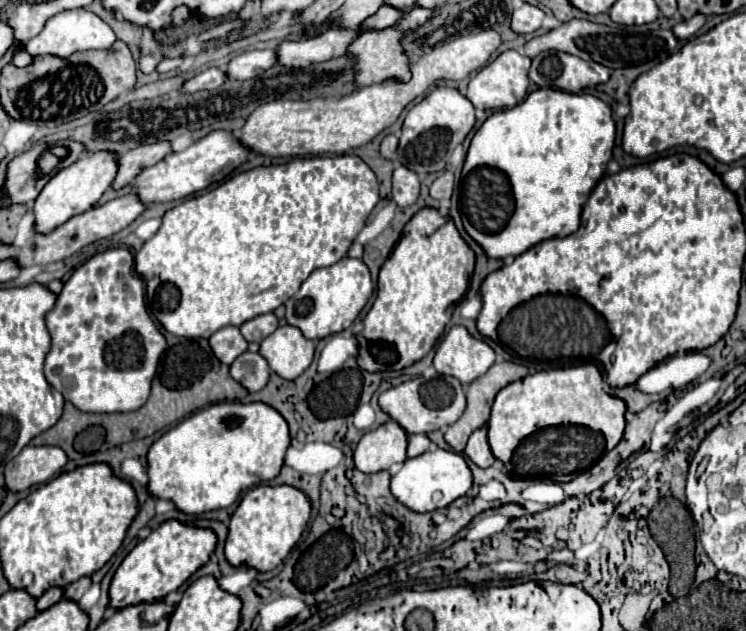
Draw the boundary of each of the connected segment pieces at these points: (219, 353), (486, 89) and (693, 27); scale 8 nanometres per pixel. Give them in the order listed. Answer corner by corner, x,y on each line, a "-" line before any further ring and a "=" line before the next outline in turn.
222,327
210,337
210,347
222,363
232,365
232,361
248,349
248,343
238,327
=
504,51
490,65
480,69
476,77
470,79
466,97
472,101
476,109
516,107
528,93
528,83
530,83
528,69
530,69
530,57
522,57
518,51
=
696,15
696,17
688,19
688,21
682,21
682,23
674,25
672,33
674,33
674,37
678,41
686,41
686,39
690,39
704,25
704,21
706,21
706,15

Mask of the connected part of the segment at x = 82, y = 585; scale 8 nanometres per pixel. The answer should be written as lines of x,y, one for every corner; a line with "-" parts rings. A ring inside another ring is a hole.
82,577
74,583
70,583
66,589
64,589
64,599
70,599
70,601
80,601
80,597
84,595
84,591
92,585
90,577

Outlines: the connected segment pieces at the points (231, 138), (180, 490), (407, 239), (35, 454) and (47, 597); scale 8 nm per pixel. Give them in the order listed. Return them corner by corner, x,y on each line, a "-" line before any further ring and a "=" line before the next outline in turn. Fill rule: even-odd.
212,131
204,139
190,145
188,149
178,151
178,153
174,151
174,153
166,155
162,161
158,161
156,165
144,169
144,173
140,173
140,177
136,177
134,185
138,189
140,199
146,203
184,199
192,193
198,193
202,189
210,187
212,183
218,183
224,177
228,177
234,169
238,169
248,159
250,153
252,153
252,149
246,147
240,141
240,137
234,135
232,131
=
224,401
224,403
216,403
216,405
204,407
204,409
192,413
190,417
182,419
178,425
174,425
170,431
166,431
160,439
156,439
156,441
152,443
152,447
148,449
148,455
146,455
146,459
148,459
148,467
146,467
146,473
148,473
148,491
150,491
150,495
156,497
156,499
168,499
168,501
172,501
182,513
188,513
188,515
200,515
200,513
214,511
214,509
226,509
226,507
230,507
246,489
256,487
256,485
260,485
260,483
266,483
266,481
274,479
274,477
280,473
282,463
284,463
284,453
286,453
288,445
290,445
288,423
286,423
284,417
282,417
276,409
272,409
270,405
266,405
266,403
226,403
226,401
=
424,207
420,209
406,225
402,231
400,241
396,243
394,251
390,253
388,261
382,265
380,269
380,277
378,277
378,295
376,301
372,305
372,309
366,313
366,317
362,319
362,333
364,337
358,337
358,341
364,341
364,345
360,345
357,355
357,363
363,370
369,372
379,372
385,370
400,371
404,367
410,367
412,363
420,361
438,341
438,337
444,333
450,317
452,317
452,305
456,305
462,295
468,289
468,281
472,277
474,271
474,253
472,249
466,245
466,241
460,237
454,221
450,217
442,217
436,209
432,207
-
384,341
384,343
392,343
400,355
398,363
394,365
385,365
378,363
370,352
370,343
=
56,445
24,447
18,457
14,457
6,469
6,487
10,491
26,491
32,485
50,481
68,463
66,453
=
52,587
52,589
48,589
48,591
36,601
36,609
38,609
38,611
44,611
44,609
52,607
54,603
58,603
60,599
62,599
62,589
60,589
60,587

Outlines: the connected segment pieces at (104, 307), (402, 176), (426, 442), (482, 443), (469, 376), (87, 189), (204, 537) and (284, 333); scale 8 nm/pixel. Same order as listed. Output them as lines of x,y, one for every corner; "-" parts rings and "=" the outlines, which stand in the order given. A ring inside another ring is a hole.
126,247
108,249
94,255
84,265
74,269
70,279
64,283
56,305
46,313
46,327
52,337
52,345
44,363
46,381
80,411
134,411
140,409
150,395
150,383
156,375
160,355
166,349
166,339
146,313
144,281
132,273
132,265
134,261
=
404,165
396,167
394,177
392,177
392,199
394,199
394,203
398,203
398,207
408,207
408,205
416,203
418,193
420,193
418,175
=
420,433
420,435
408,435
408,451
406,451
406,455
408,457
418,457
420,453
428,451
430,445
432,443
430,443
430,439
424,433
=
486,427
482,429
476,429
470,439
468,439
468,445
464,449
464,455
476,463
478,467
490,467
496,459
492,457
492,451
490,451
490,445
488,445
488,437
486,437
=
452,327
434,355
434,369
440,375
456,377
462,385
484,375
496,355
490,345
474,339
464,327
=
98,151
98,153
86,153
80,157
80,161
72,163
70,167
58,171
40,191
40,195
34,201
32,213
34,213
34,231
36,233
50,233
74,215
80,215
88,211
100,197
102,193
110,187
112,177
116,177
116,157
108,151
=
166,521
156,527
144,541
140,541
116,569
108,597
112,609
124,609
138,603
154,603
164,599
170,591
180,589
186,579
196,573
214,553
216,535
210,529
188,527
180,521
=
284,325
260,343
260,355
280,377
296,379
312,363
314,341
306,339
298,327

